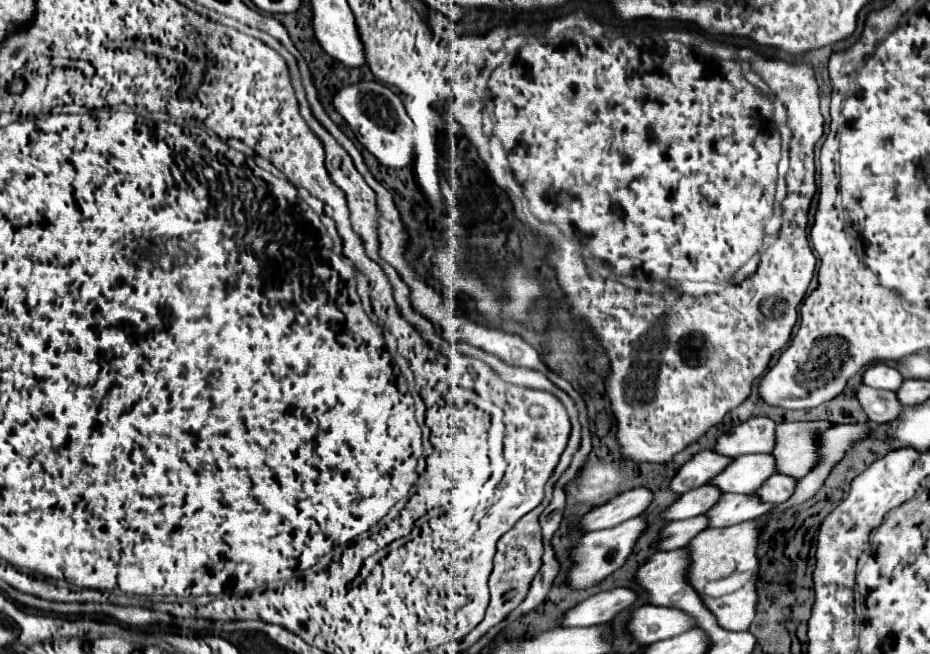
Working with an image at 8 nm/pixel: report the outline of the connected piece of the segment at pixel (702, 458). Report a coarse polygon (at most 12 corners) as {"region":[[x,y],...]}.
{"region":[[701,451],[677,471],[669,487],[683,495],[709,483],[731,463]]}

